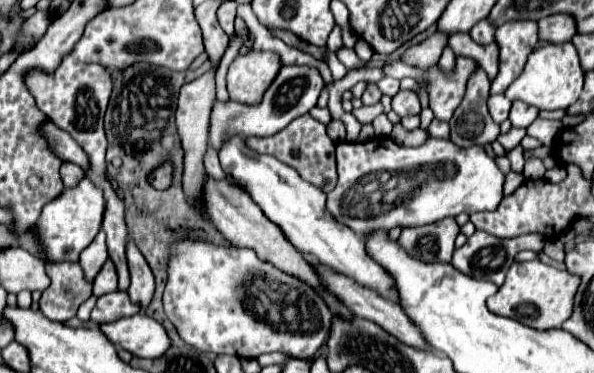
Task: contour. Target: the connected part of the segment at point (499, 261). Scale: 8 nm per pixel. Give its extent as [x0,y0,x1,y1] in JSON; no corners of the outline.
[451,230,543,286]

